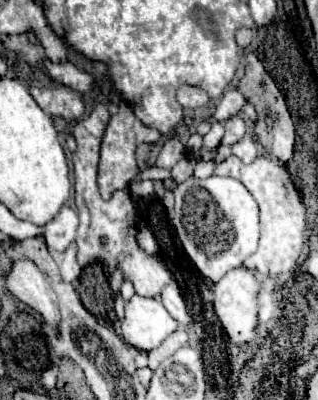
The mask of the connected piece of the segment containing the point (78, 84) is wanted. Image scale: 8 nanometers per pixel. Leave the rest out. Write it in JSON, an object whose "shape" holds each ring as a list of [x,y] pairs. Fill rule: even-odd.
{"shape":[[[43,61],[43,71],[47,77],[51,77],[59,85],[67,85],[79,93],[87,93],[91,89],[93,77],[89,73],[79,71],[75,65],[71,67],[55,67],[51,61]]]}

